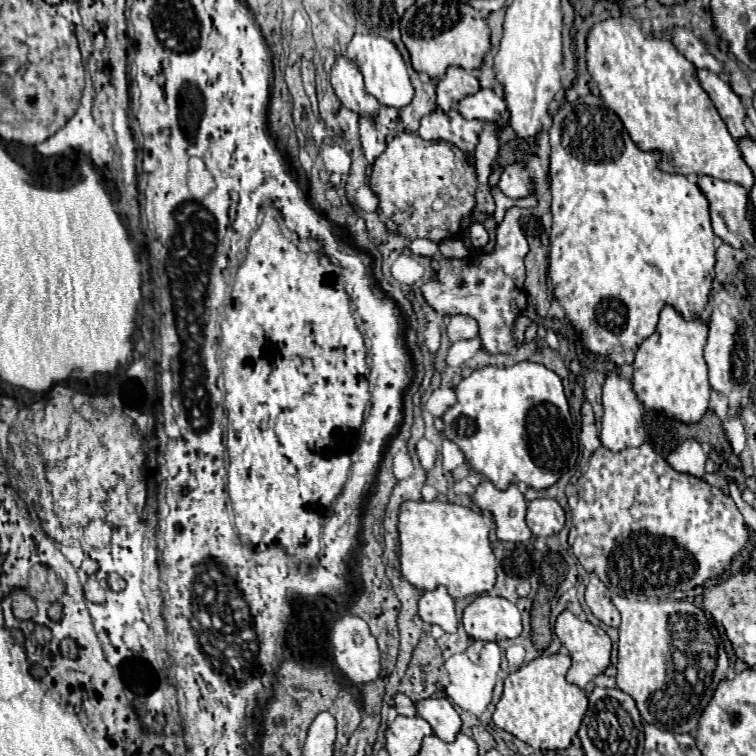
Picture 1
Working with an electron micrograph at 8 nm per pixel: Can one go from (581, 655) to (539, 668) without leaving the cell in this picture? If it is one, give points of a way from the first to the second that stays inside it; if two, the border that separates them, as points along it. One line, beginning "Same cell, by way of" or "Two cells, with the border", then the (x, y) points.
Two cells, with the border (564, 650), (567, 654), (570, 654), (572, 662), (572, 666), (568, 669), (565, 676), (566, 681), (584, 690)

